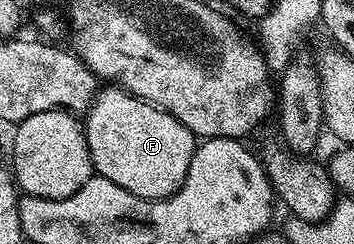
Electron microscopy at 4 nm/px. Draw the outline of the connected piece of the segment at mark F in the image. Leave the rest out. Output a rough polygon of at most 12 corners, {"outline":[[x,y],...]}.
{"outline":[[114,85],[85,112],[94,174],[167,199],[196,135]]}

